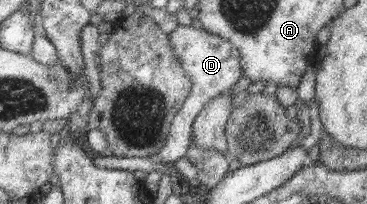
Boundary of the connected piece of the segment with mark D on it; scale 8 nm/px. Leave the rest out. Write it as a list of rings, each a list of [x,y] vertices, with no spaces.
[[[178,25],[172,31],[171,47],[175,55],[179,58],[180,64],[187,72],[187,76],[194,82],[191,95],[188,96],[182,110],[175,117],[175,123],[171,124],[171,132],[167,138],[167,143],[160,152],[156,152],[152,157],[156,162],[172,165],[186,155],[190,138],[192,137],[193,123],[204,106],[220,94],[230,91],[237,84],[242,76],[243,66],[240,58],[240,51],[231,41],[224,40],[223,37],[216,36],[204,29],[196,29],[192,25]]]

